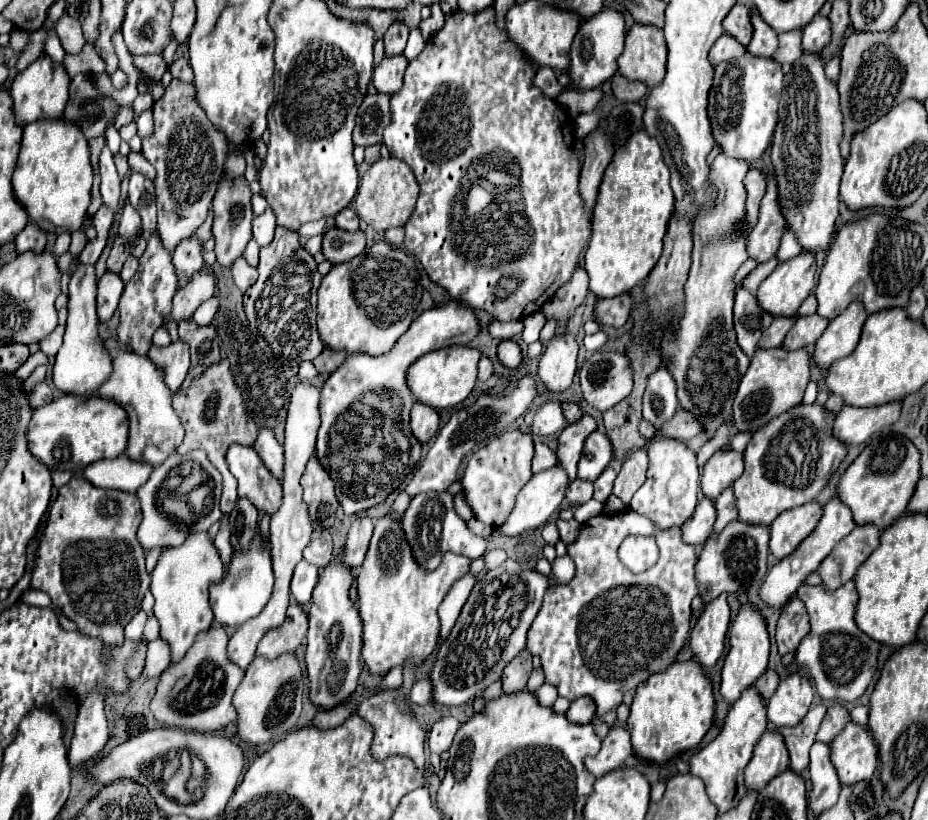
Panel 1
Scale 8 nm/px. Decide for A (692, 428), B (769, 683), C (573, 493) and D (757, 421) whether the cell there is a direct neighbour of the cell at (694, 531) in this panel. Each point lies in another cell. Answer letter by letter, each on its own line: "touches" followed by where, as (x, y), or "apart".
A: apart
B: apart
C: apart
D: apart

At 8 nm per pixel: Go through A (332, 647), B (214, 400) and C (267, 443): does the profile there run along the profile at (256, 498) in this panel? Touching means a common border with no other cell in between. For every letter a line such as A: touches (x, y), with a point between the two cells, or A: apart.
A: apart
B: touches (228, 465)
C: touches (265, 465)

